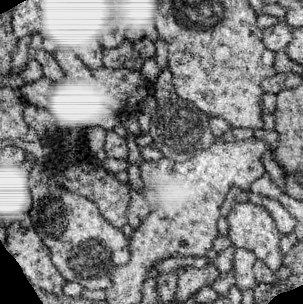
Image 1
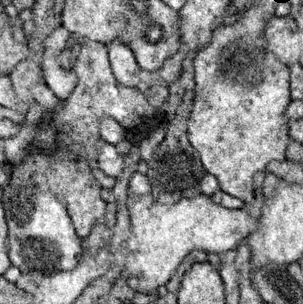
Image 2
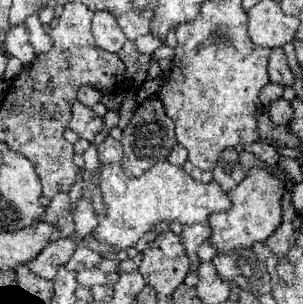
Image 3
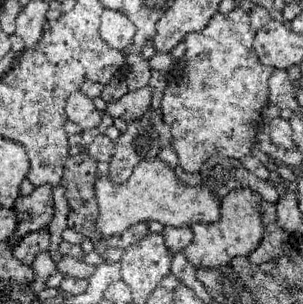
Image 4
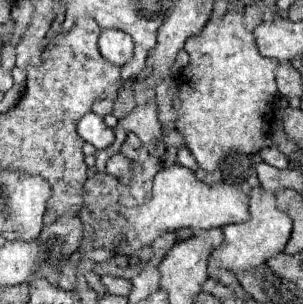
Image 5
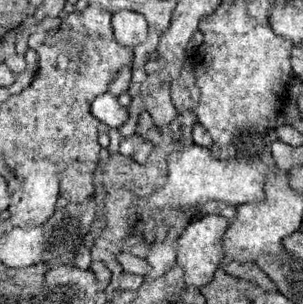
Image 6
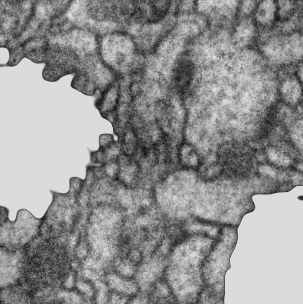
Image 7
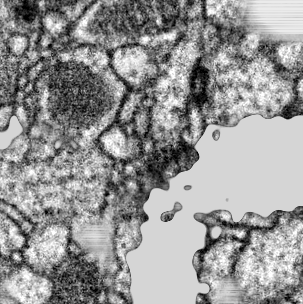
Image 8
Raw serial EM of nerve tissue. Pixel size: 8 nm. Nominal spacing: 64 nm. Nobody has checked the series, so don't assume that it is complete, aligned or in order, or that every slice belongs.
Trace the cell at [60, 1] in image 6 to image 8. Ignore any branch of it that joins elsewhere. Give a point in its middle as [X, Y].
[54, 22]

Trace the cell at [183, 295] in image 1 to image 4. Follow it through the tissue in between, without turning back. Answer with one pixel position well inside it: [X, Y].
[68, 266]

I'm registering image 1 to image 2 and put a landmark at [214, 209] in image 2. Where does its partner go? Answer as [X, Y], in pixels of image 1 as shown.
[231, 147]

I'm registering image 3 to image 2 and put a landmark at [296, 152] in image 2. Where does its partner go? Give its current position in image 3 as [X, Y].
[270, 131]

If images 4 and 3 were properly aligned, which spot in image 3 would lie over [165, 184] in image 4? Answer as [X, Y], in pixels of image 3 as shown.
[177, 181]

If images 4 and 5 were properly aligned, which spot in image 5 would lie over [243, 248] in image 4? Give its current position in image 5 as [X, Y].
[274, 241]

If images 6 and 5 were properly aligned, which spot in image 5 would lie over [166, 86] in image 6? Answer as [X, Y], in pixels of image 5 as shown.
[152, 107]

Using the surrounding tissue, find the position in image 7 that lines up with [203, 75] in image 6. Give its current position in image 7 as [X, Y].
[189, 96]

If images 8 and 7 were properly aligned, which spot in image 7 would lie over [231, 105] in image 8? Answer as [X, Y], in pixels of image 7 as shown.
[214, 101]

